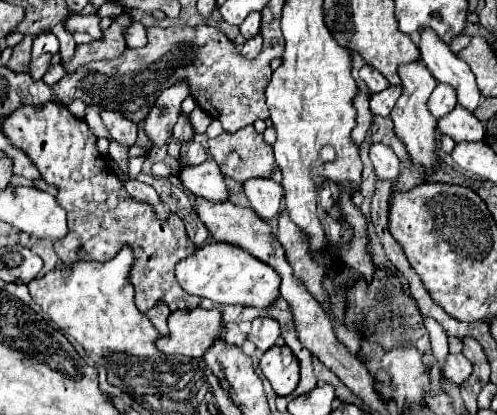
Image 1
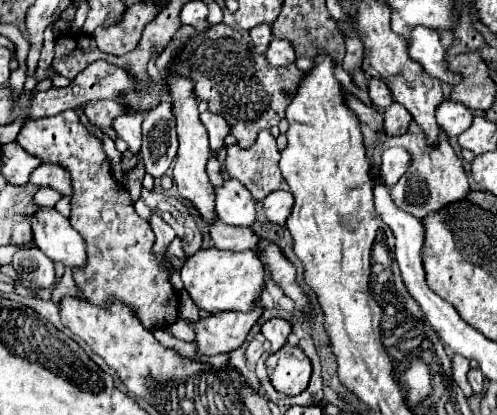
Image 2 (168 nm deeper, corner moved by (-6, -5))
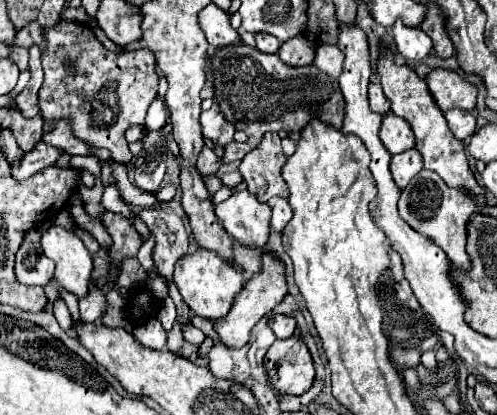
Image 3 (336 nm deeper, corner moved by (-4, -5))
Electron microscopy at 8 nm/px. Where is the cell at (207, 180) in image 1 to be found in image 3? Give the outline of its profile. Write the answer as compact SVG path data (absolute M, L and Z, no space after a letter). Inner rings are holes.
M248 190L234 192L216 206L224 230L244 246L264 246L270 232L270 206L258 202Z

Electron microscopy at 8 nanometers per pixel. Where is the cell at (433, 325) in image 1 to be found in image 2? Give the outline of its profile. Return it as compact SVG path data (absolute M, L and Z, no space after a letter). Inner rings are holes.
M452 356L452 366L454 366L452 376L454 376L456 384L458 384L458 386L464 390L464 394L470 398L470 396L472 396L472 388L470 388L468 378L466 378L466 374L468 374L468 370L470 370L470 362L464 360L462 356Z

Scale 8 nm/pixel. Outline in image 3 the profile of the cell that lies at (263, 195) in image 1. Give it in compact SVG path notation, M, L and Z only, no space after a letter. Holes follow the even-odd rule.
M270 198L268 206L272 208L272 222L270 224L272 224L274 230L280 232L290 222L292 208L290 208L288 200L284 200L284 198Z

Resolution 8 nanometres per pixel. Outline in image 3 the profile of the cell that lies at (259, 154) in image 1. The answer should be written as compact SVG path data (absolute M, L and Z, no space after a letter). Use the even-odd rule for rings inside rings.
M268 132L258 148L248 152L240 162L238 170L248 184L248 192L260 202L268 202L272 196L288 198L286 182L280 176L284 162L286 156L280 146L280 136L276 132Z

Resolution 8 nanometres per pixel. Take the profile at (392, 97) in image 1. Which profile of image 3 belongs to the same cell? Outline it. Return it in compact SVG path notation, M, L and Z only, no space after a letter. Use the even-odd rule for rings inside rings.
M390 112L382 120L380 140L390 154L398 154L398 152L404 152L414 146L414 132L412 132L410 124L406 124L406 120L402 120L400 116L394 116L394 112Z

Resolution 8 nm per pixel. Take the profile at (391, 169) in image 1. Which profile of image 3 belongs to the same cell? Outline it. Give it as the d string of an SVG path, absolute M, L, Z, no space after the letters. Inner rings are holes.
M410 148L406 152L400 152L398 156L392 156L390 160L390 172L398 188L404 188L414 174L422 168L422 156L416 148Z

